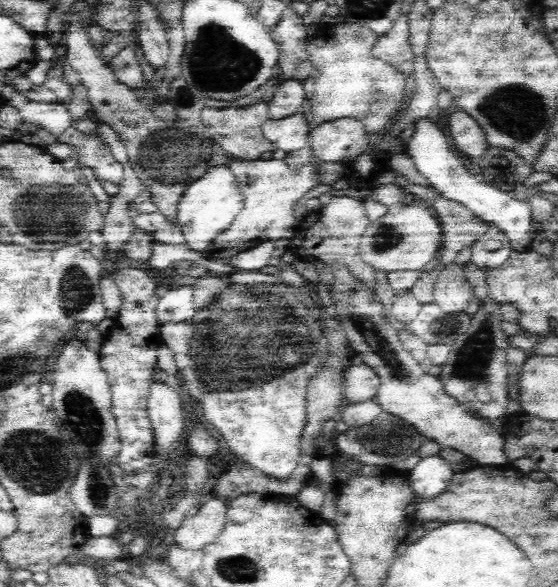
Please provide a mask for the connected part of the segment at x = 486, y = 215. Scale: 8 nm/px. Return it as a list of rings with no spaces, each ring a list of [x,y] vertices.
[[[420,119],[414,123],[414,137],[408,143],[408,155],[416,163],[418,171],[438,189],[446,199],[452,199],[454,203],[464,205],[468,211],[472,211],[478,219],[486,221],[492,227],[500,227],[506,237],[510,239],[510,245],[514,251],[524,251],[530,249],[530,239],[532,239],[532,207],[528,201],[518,201],[512,193],[506,189],[496,189],[492,185],[482,183],[480,177],[468,173],[466,161],[456,153],[448,137],[442,133],[442,129],[436,123],[430,123],[428,119]]]

